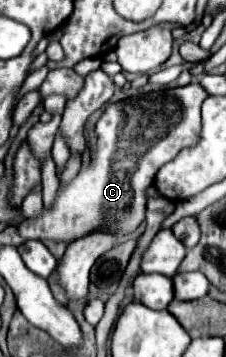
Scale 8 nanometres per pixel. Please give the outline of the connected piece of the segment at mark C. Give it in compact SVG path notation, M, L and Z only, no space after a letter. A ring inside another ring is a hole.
M187 84L183 88L165 88L141 96L133 96L115 104L107 104L99 122L97 122L97 154L93 162L85 162L75 180L71 180L61 192L57 192L57 200L53 210L45 210L41 218L25 220L19 224L19 234L25 240L63 240L71 242L81 238L97 228L115 230L119 236L135 230L145 220L145 190L153 184L157 170L171 162L181 148L193 146L199 140L201 132L201 104L207 98L207 90L199 88L199 84Z

